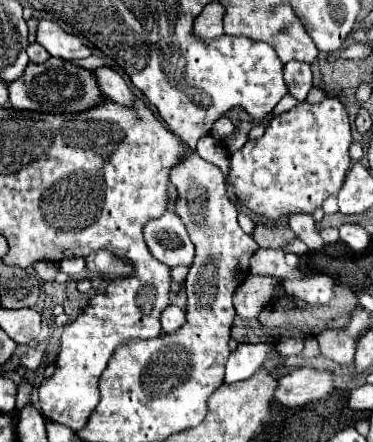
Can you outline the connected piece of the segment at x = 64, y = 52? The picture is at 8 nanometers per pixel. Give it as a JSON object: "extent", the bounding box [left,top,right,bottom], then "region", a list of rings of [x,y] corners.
{"extent":[38,19,92,61],"region":[[[40,19],[40,25],[38,25],[38,43],[52,57],[68,61],[87,58],[92,54],[91,49],[85,45],[79,36],[66,33],[54,21]]]}

